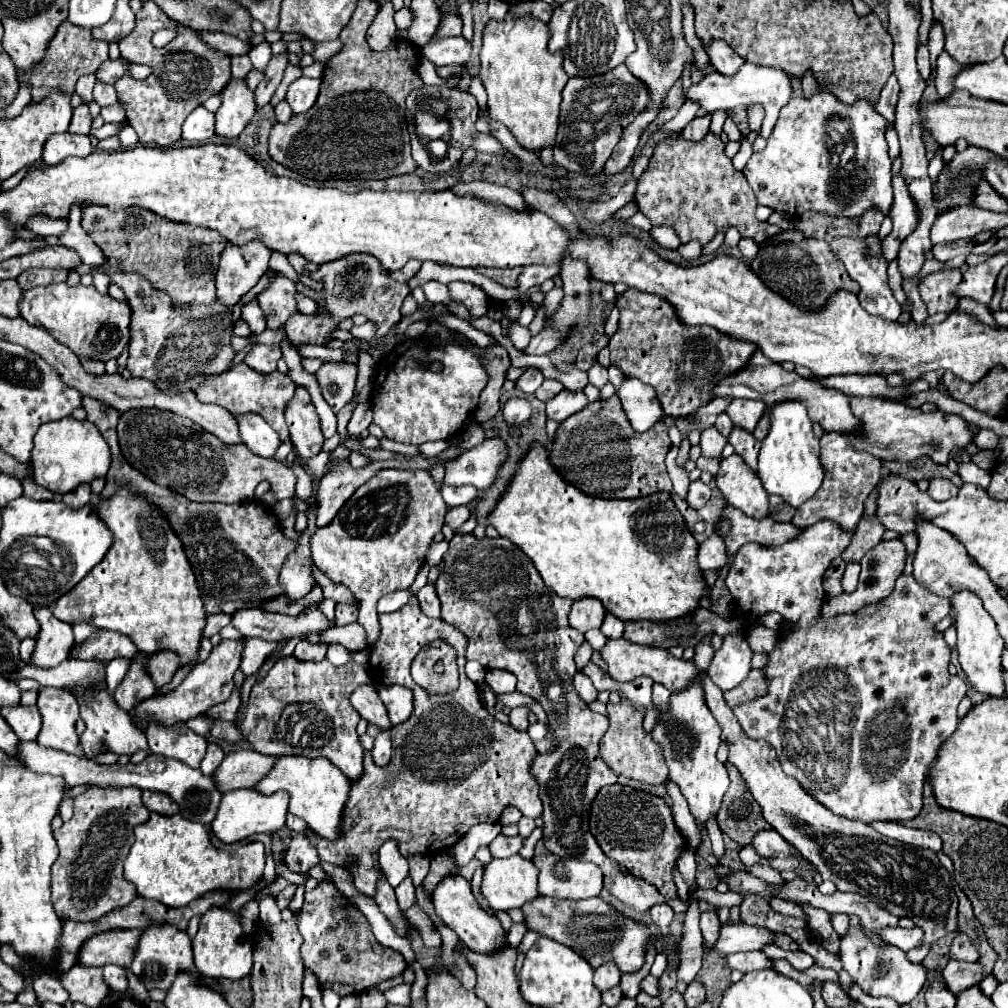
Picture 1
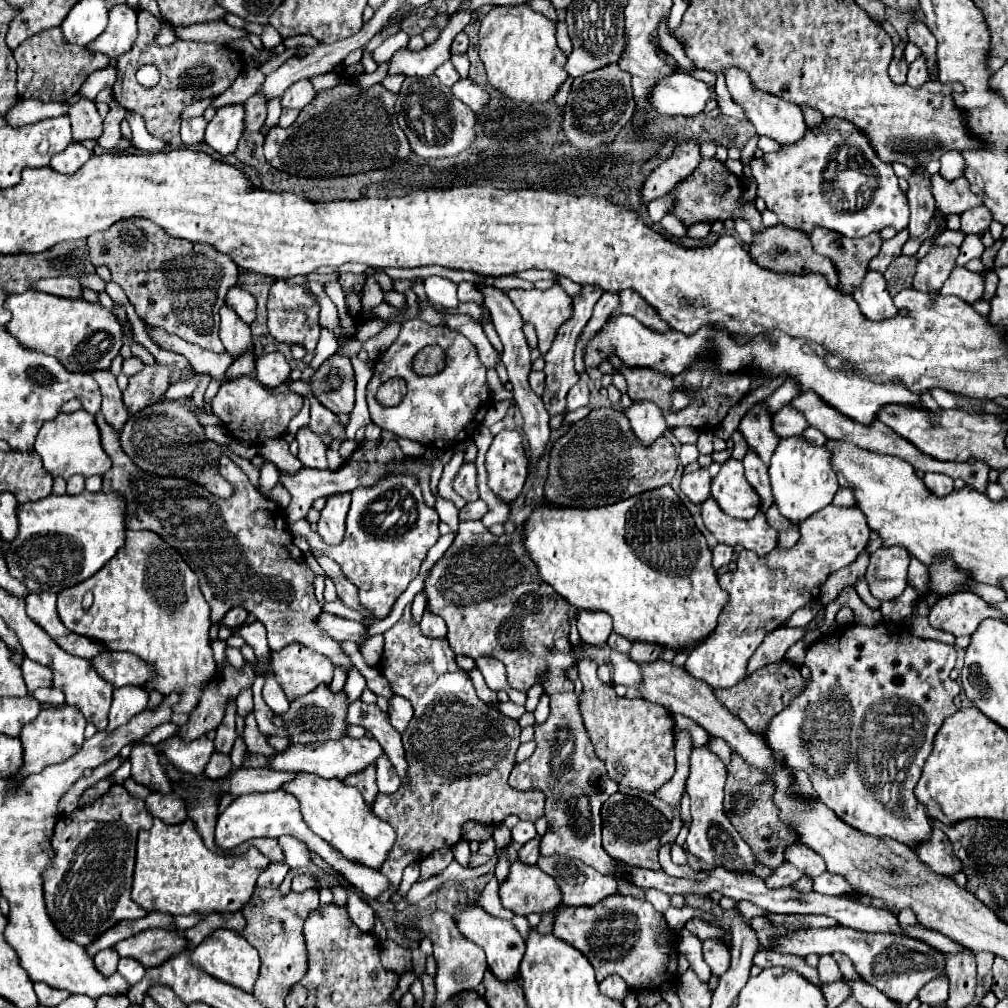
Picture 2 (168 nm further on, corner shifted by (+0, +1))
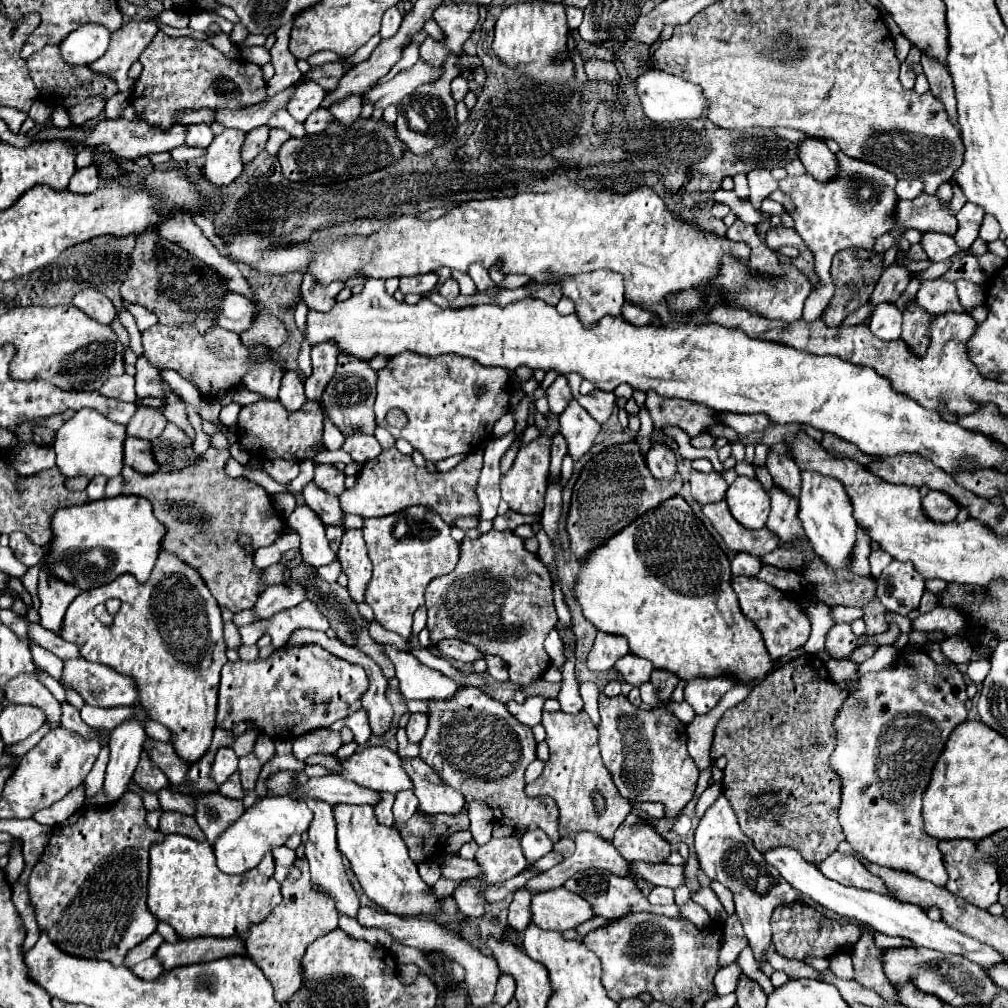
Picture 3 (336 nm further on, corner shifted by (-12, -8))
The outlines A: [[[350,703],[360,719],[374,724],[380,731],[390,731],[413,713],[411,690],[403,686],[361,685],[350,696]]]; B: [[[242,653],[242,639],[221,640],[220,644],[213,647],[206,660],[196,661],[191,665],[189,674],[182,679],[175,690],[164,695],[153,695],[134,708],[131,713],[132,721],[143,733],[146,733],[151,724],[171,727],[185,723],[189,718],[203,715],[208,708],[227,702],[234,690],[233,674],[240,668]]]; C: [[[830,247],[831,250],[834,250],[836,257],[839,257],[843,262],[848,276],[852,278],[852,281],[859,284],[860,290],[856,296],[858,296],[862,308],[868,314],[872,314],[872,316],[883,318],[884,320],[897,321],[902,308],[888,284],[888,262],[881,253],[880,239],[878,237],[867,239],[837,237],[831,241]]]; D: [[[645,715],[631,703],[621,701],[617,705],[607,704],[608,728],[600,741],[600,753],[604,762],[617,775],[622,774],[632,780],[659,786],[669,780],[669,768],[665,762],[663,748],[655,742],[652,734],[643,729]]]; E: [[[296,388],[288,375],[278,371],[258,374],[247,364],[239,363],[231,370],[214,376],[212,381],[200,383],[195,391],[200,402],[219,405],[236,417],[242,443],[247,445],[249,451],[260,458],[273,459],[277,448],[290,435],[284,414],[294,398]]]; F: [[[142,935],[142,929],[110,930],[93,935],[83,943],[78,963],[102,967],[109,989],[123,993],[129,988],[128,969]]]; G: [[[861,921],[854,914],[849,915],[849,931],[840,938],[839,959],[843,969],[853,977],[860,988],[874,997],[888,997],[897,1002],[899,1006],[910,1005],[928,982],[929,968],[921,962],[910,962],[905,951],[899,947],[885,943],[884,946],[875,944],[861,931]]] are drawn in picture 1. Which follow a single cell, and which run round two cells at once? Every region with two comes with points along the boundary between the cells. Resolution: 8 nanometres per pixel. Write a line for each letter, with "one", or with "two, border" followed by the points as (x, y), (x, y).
A: two, border (377, 686), (378, 697), (393, 725)
B: one
C: one
D: one
E: two, border (236, 417), (248, 412), (256, 413), (282, 440)
F: two, border (102, 967), (107, 963), (115, 963), (127, 969)
G: one

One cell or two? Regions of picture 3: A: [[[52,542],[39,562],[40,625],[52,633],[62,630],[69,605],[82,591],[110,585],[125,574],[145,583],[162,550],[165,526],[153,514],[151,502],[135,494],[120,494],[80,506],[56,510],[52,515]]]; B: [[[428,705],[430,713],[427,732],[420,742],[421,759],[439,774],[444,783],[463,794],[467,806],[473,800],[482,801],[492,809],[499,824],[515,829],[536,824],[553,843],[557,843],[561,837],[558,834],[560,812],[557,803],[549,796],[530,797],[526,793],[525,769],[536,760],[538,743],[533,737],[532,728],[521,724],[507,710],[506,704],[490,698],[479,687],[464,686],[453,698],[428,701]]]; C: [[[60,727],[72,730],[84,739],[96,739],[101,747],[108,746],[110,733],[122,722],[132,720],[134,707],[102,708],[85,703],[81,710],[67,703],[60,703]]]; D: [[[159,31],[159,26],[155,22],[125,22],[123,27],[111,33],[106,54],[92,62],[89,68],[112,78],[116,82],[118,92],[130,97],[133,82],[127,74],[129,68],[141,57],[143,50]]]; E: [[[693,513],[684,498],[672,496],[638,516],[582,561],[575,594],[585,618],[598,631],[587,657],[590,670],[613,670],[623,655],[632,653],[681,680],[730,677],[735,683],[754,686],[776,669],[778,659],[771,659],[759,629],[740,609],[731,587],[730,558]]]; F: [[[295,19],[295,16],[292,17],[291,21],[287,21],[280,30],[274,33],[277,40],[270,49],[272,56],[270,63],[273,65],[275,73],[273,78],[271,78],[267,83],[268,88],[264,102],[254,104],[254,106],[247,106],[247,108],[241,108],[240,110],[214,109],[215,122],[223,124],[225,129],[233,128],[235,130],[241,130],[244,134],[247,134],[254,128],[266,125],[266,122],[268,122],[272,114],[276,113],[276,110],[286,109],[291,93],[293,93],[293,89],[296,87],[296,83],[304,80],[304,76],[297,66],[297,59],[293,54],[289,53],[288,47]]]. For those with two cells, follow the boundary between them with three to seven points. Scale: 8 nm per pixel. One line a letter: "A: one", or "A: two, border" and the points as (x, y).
A: two, border (45, 559), (46, 566), (56, 577), (82, 590)
B: one
C: two, border (80, 710), (80, 717), (88, 725), (109, 733)
D: one
E: two, border (598, 631), (622, 636), (627, 641), (630, 652)
F: two, border (295, 85), (290, 85), (271, 98), (266, 99)

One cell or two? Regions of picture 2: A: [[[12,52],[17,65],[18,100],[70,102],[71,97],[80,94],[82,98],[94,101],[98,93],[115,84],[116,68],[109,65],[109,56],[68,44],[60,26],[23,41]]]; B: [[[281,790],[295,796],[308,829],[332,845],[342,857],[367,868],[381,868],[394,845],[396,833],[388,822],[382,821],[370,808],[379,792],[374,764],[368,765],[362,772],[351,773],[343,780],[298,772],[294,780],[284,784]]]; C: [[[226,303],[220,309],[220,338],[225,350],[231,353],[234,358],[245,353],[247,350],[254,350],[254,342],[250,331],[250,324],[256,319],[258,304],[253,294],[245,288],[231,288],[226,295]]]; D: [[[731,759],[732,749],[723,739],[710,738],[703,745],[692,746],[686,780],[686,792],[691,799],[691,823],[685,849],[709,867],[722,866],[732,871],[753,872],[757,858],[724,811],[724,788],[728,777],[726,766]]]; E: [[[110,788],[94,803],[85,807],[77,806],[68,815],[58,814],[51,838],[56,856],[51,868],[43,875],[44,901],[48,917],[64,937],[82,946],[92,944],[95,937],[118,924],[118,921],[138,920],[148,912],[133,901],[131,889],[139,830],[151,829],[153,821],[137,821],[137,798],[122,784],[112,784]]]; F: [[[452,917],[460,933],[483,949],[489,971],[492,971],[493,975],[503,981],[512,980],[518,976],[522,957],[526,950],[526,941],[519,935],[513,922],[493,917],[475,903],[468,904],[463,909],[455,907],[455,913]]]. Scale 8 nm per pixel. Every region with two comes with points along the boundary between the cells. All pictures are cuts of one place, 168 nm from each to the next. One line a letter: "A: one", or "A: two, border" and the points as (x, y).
A: two, border (108, 65), (94, 70), (84, 80), (77, 91), (78, 93)
B: two, border (341, 780), (346, 784), (354, 786), (369, 806)
C: two, border (226, 302), (241, 319), (249, 324)
D: two, border (708, 742), (709, 747), (726, 765)
E: one
F: one

